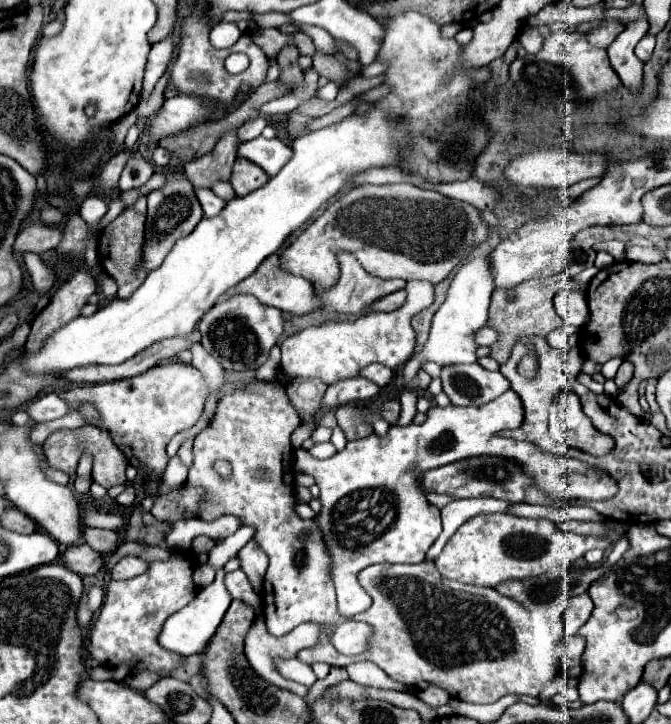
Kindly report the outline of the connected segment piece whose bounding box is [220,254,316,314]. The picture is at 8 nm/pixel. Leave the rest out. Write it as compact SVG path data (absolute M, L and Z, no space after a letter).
M272 254L272 256L268 256L268 260L262 260L262 264L256 268L256 272L252 276L244 278L240 284L236 284L234 290L224 294L220 300L226 300L228 296L232 296L232 292L254 294L262 304L276 306L288 314L308 314L308 312L314 312L314 308L316 308L316 296L314 296L312 284L306 282L302 276L294 276L294 274L286 272L282 268L280 254Z

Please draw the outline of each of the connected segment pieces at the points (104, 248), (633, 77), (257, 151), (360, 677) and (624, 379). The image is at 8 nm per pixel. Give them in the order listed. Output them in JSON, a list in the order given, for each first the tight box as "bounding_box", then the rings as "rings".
[{"bounding_box":[98,196,146,298],"rings":[[[142,196],[132,208],[126,208],[116,220],[112,220],[102,232],[98,242],[98,256],[104,272],[112,276],[118,284],[118,296],[130,298],[132,292],[144,282],[146,270],[142,260],[142,248],[144,248],[144,226],[146,226],[146,196]]]},{"bounding_box":[608,16,650,90],"rings":[[[642,16],[634,22],[628,22],[620,36],[608,46],[608,56],[610,64],[620,76],[622,84],[628,86],[630,90],[638,90],[642,84],[642,66],[644,62],[636,58],[634,54],[634,44],[650,30],[648,16]]]},{"bounding_box":[238,136,292,178],"rings":[[[258,136],[254,140],[242,142],[238,148],[238,156],[258,164],[272,178],[288,162],[288,156],[292,156],[292,148],[278,138],[266,140],[264,136]]]},{"bounding_box":[346,662,410,690],"rings":[[[354,662],[346,666],[350,680],[362,684],[362,686],[374,686],[374,688],[388,688],[388,690],[410,690],[404,684],[396,684],[396,680],[390,680],[376,664],[372,662]]]},{"bounding_box":[614,362,632,388],"rings":[[[624,362],[624,364],[620,366],[620,370],[618,370],[614,382],[616,382],[618,388],[624,388],[624,386],[630,382],[630,378],[632,378],[632,366],[630,366],[628,362]]]}]

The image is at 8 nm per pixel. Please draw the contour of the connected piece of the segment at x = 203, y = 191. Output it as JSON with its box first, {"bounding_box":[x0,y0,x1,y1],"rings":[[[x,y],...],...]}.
{"bounding_box":[194,188,226,218],"rings":[[[194,188],[194,192],[196,192],[196,198],[198,198],[198,202],[200,202],[206,218],[216,216],[216,214],[226,206],[226,202],[224,202],[222,198],[218,198],[218,196],[216,196],[212,190],[208,190],[208,188]]]}

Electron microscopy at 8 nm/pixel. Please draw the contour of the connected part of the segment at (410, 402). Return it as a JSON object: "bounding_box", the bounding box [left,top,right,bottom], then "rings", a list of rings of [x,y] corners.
{"bounding_box":[394,390,418,426],"rings":[[[404,390],[402,396],[400,396],[400,404],[402,404],[402,412],[400,412],[400,418],[394,426],[408,426],[412,424],[412,418],[416,416],[416,400],[418,396],[410,390]]]}

